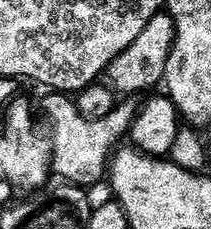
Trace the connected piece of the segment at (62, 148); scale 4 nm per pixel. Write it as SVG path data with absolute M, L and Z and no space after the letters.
M57 91L43 96L43 105L50 105L54 121L58 121L58 137L54 140L55 172L63 182L79 187L91 187L107 176L121 137L129 134L136 116L135 106L115 104L104 119L88 119L69 96Z

